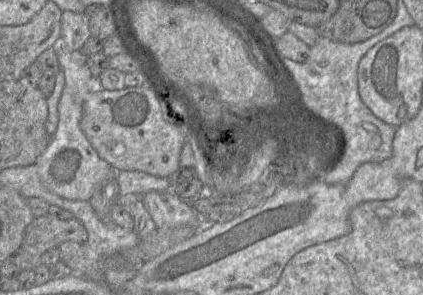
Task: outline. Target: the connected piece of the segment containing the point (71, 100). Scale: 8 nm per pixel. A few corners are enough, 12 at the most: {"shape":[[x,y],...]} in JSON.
{"shape":[[80,50],[55,51],[58,126],[34,163],[42,184],[89,201],[116,171],[80,128],[94,78]]}

